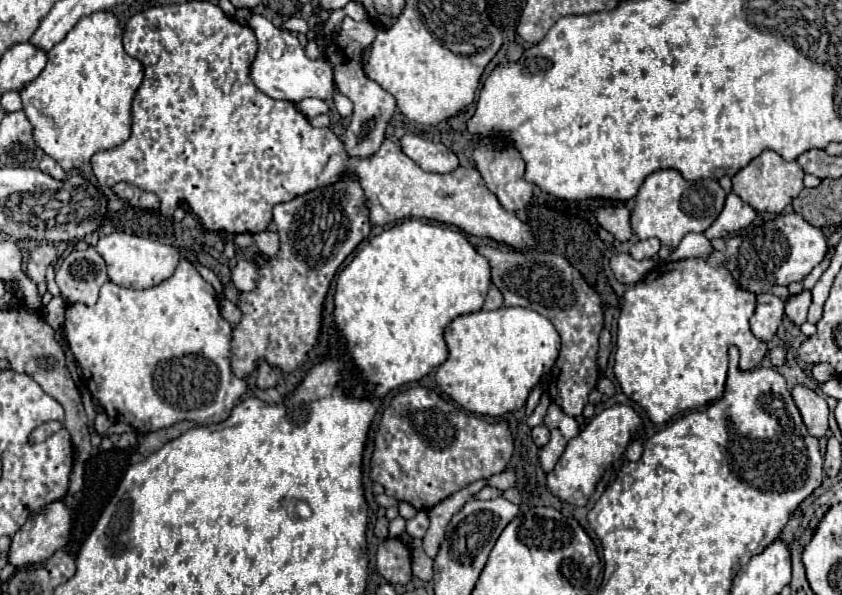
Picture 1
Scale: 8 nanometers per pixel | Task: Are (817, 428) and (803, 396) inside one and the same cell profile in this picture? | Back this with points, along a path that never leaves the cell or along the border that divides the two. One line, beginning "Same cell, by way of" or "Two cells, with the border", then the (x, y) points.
Same cell, by way of (817, 421)

